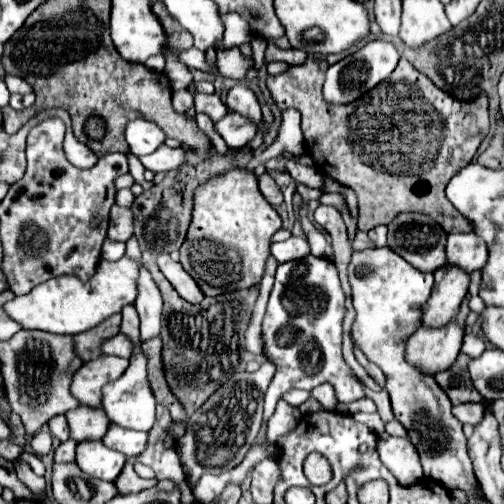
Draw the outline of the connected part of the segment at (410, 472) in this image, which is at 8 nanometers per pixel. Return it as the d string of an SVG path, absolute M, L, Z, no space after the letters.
M382 434L378 440L378 454L382 464L394 474L402 486L412 486L422 480L418 452L408 438L394 438Z

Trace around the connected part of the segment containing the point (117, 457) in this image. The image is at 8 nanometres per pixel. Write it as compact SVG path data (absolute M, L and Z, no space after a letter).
M102 440L80 442L76 448L76 464L94 478L100 480L116 480L126 464L126 456L104 446Z

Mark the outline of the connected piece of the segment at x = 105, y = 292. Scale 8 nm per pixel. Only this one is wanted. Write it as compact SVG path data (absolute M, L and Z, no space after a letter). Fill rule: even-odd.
M132 236L126 242L124 258L120 258L118 262L100 260L96 272L98 274L94 274L86 282L76 276L50 278L48 282L36 286L32 292L6 302L4 310L26 330L44 330L52 334L74 336L94 328L96 324L104 322L112 314L118 314L126 304L134 304L136 300L136 276L140 272L140 248L136 238Z

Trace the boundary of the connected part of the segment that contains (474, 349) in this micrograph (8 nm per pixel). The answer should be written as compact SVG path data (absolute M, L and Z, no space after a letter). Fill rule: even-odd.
M464 336L464 344L462 344L462 352L468 354L470 358L480 356L486 350L486 340L480 336Z

